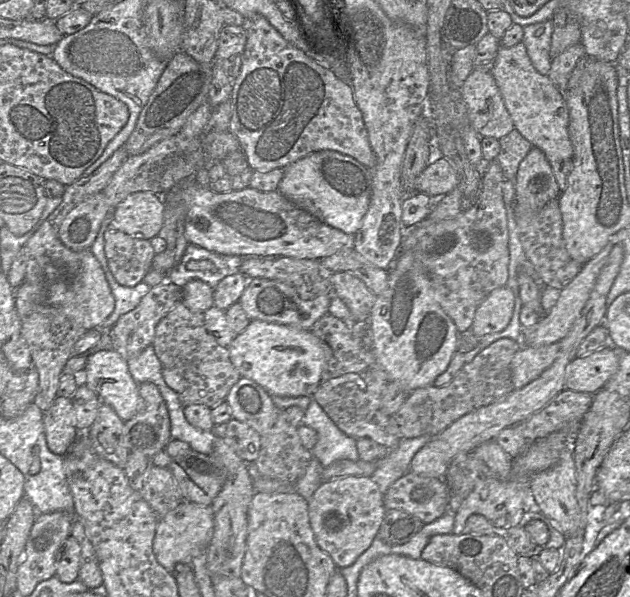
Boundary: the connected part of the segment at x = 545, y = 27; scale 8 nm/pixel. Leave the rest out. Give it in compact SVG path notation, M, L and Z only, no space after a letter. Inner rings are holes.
M553 21L534 23L524 26L524 43L527 54L534 68L542 75L549 74L551 67L551 37Z

